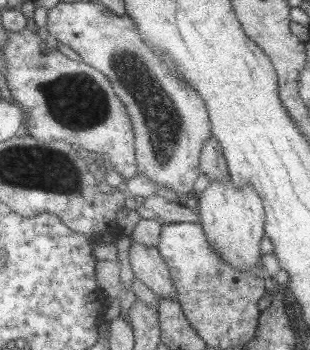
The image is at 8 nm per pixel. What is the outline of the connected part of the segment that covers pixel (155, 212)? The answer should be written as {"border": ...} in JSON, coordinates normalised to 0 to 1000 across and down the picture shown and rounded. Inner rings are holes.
{"border":[[[477,560],[435,594],[452,623],[494,626],[519,646],[535,637],[629,637],[642,631],[629,597],[597,591],[587,577],[539,577],[519,560]]]}

